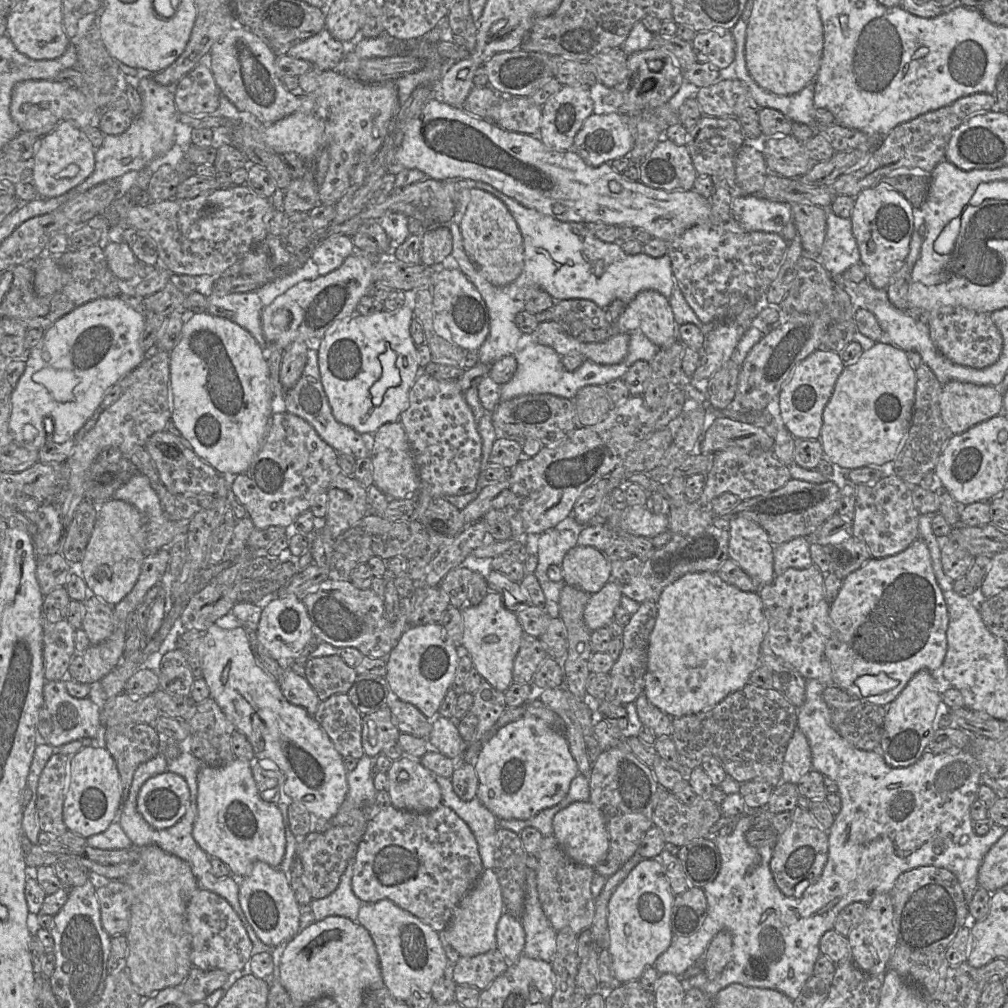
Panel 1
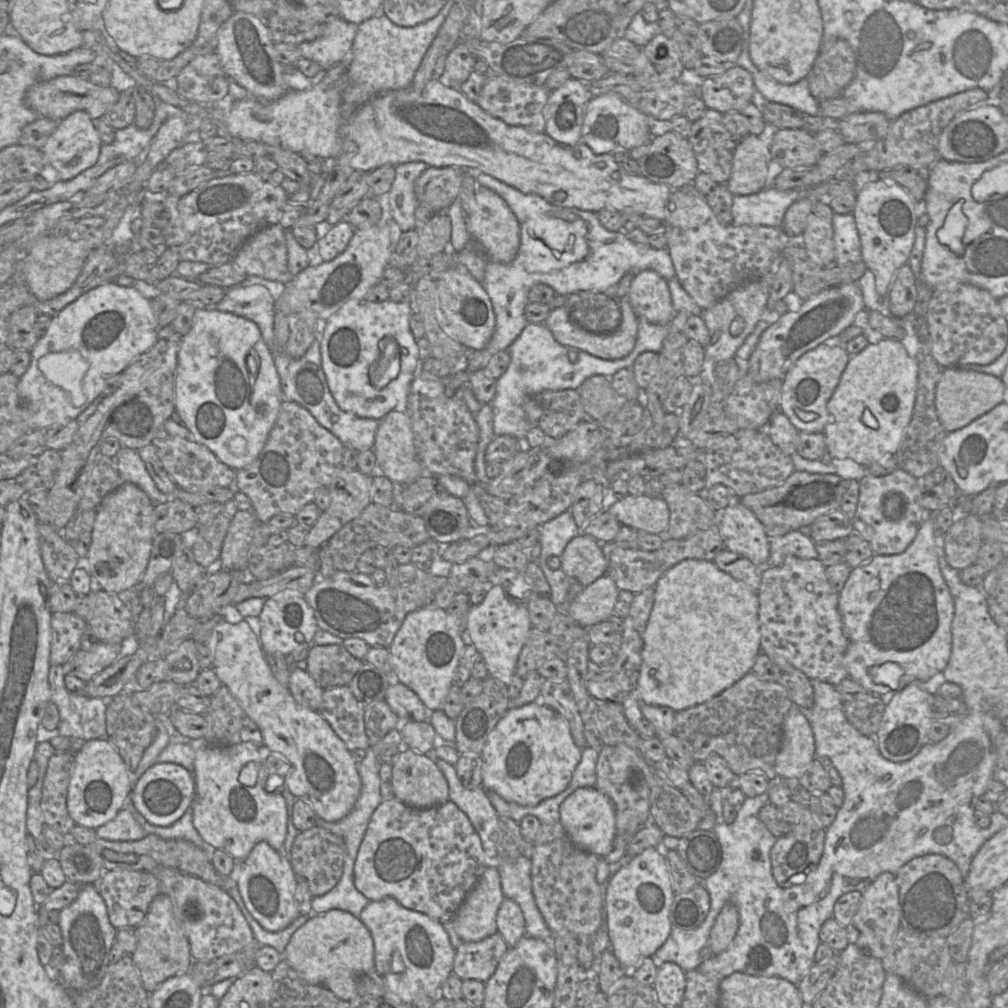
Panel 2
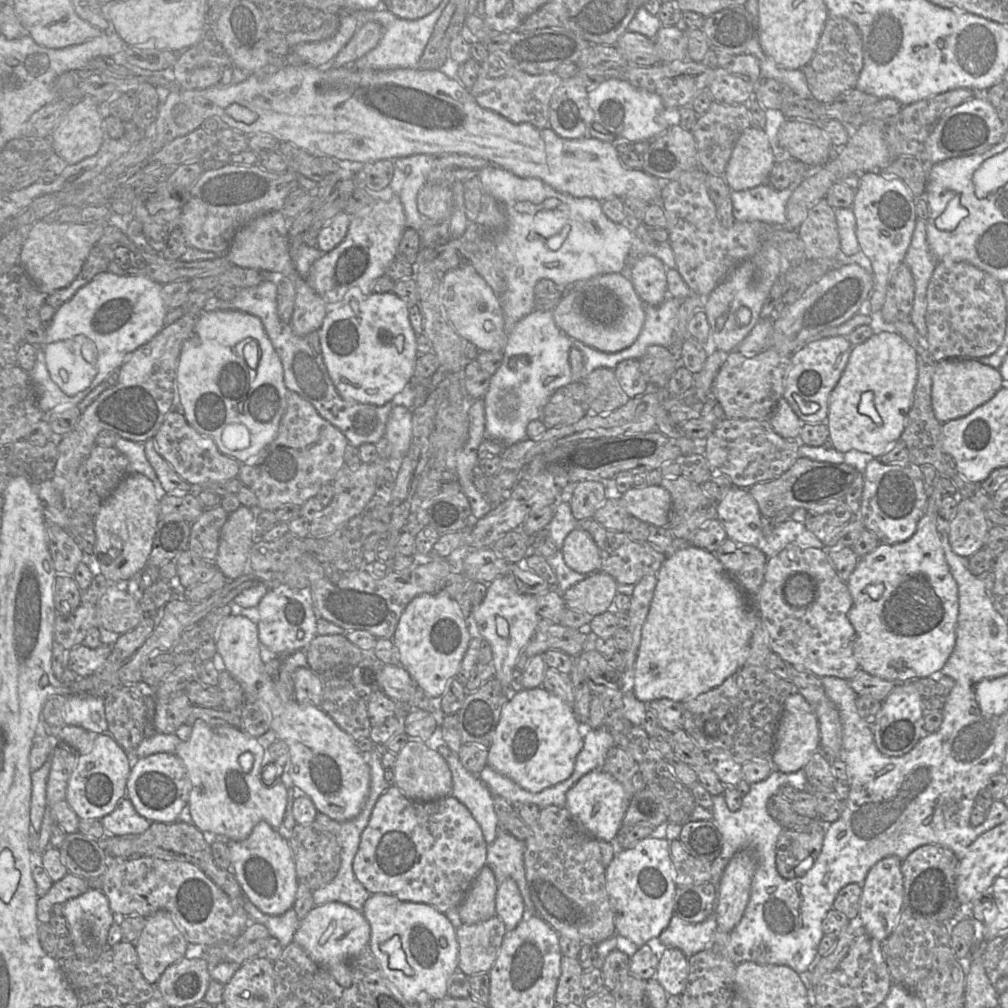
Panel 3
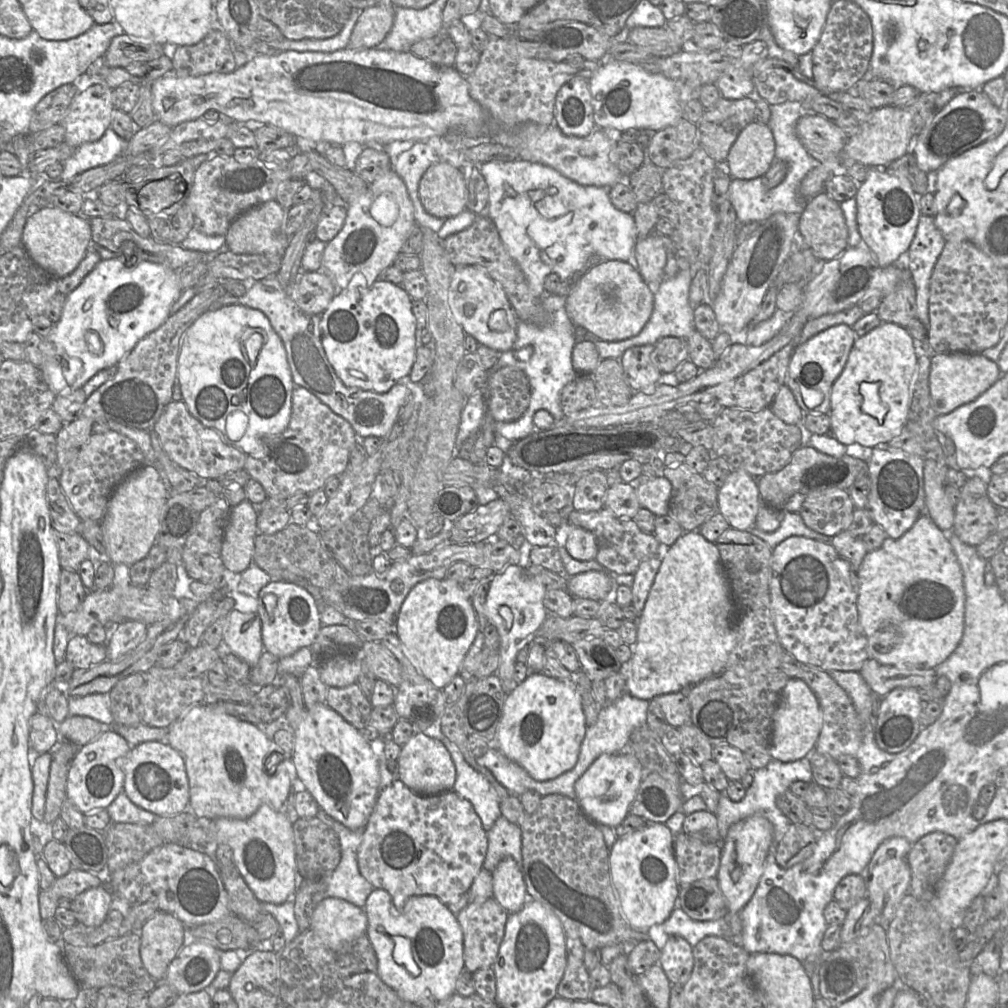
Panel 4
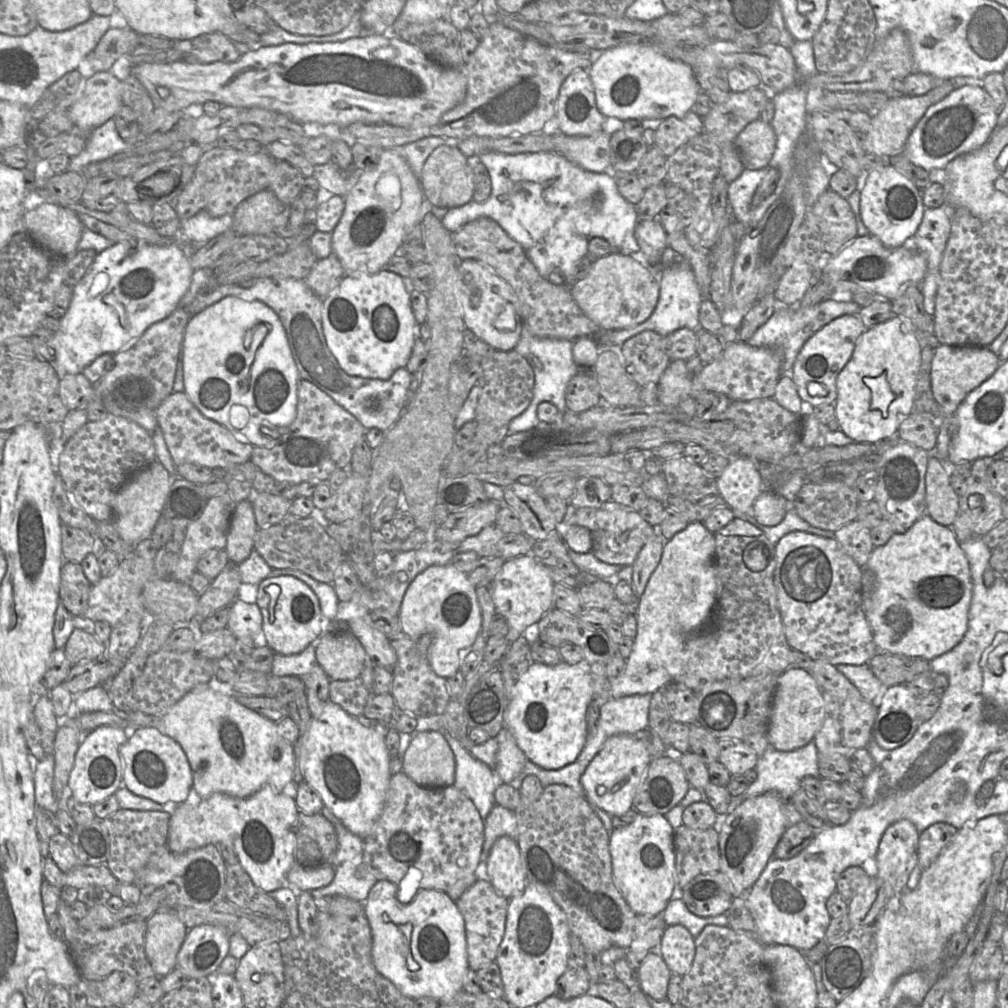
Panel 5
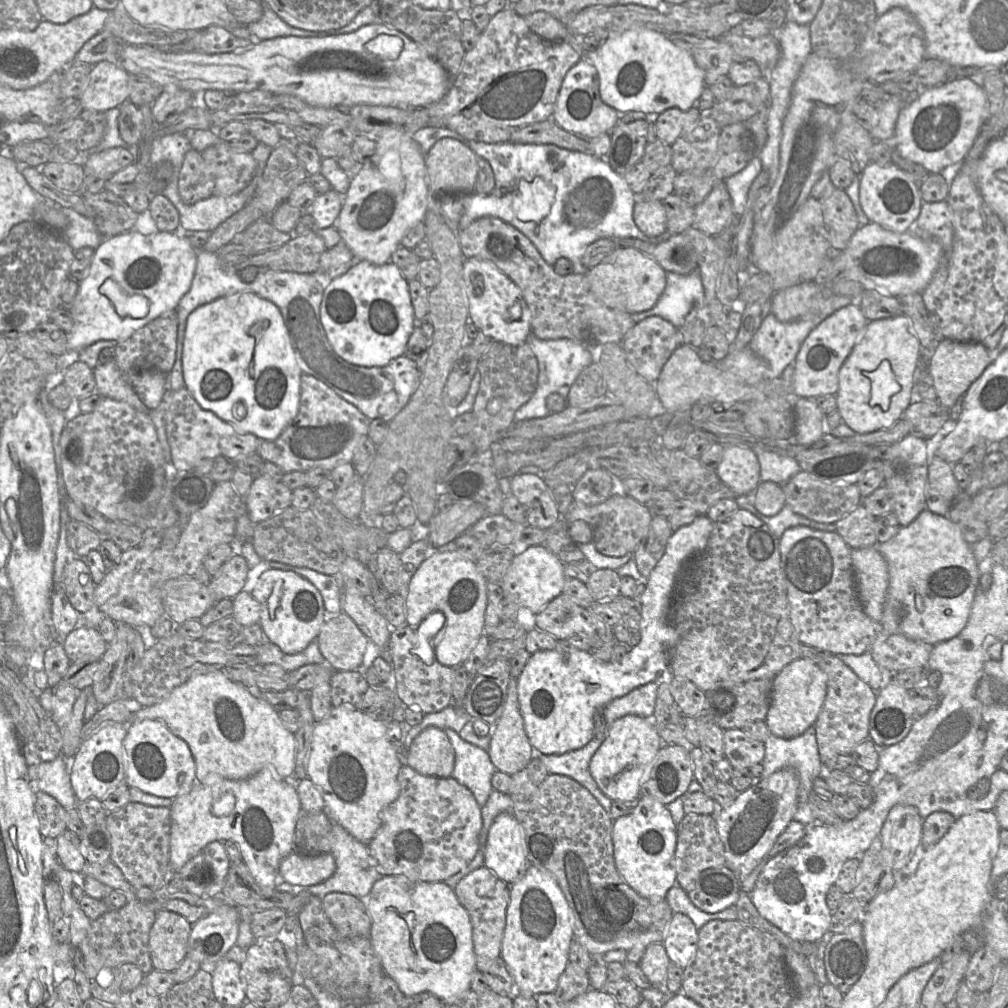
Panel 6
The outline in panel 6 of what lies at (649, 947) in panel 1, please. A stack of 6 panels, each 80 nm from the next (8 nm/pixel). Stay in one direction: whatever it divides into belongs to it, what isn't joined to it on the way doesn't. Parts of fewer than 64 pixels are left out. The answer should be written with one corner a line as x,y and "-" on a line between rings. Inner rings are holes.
651,796
638,798
637,806
630,814
614,820
612,841
616,868
626,883
651,902
666,899
667,892
677,881
677,824
666,805

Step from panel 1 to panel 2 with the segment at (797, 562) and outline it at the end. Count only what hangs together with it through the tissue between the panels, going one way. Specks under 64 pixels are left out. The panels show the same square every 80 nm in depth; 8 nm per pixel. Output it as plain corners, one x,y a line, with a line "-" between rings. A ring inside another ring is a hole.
801,530
791,531
782,536
771,537
769,540
770,555
767,562
769,566
781,565
789,555
803,559
817,557
814,540

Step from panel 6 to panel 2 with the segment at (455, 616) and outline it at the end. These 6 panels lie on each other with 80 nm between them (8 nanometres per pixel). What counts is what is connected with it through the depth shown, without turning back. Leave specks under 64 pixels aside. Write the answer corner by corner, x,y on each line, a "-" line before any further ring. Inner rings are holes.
422,608
410,612
405,617
389,647
392,665
391,675
396,681
411,689
430,711
439,710
444,705
465,646
463,629
460,629
452,617
447,614
446,609

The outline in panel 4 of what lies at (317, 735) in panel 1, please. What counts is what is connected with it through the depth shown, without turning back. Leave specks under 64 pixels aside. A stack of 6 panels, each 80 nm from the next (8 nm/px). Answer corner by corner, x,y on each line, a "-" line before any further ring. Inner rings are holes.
230,612
223,632
223,643
228,652
254,667
263,653
261,620
258,613
-
326,703
307,708
305,716
292,728
294,750
292,763
297,778
314,797
321,810
341,822
351,830
364,830
372,814
380,793
380,770
378,759
371,745
364,739
361,731
349,724
341,715

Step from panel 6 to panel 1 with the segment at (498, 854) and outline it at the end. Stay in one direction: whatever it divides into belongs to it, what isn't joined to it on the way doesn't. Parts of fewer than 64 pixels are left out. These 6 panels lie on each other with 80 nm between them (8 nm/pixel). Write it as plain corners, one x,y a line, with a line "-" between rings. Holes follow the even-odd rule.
507,912
501,915
496,929
496,946
508,964
524,954
525,931
520,918

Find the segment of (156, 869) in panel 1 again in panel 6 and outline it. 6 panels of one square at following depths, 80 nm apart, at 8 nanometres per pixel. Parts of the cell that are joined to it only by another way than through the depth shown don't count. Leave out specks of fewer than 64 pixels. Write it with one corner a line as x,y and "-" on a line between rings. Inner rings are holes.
168,910
156,913
149,933
149,951
154,970
174,971
187,956
192,924

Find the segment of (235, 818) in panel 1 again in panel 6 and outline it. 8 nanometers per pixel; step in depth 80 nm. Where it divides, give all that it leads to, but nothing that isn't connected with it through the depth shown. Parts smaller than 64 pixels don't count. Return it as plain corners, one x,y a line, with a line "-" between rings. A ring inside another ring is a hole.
221,670
191,677
160,703
141,707
138,715
133,715
126,725
145,719
164,723
188,744
195,761
198,784
212,786
221,780
246,779
264,767
282,779
294,774
295,734
283,726
280,714
268,702
254,697
247,687
230,680

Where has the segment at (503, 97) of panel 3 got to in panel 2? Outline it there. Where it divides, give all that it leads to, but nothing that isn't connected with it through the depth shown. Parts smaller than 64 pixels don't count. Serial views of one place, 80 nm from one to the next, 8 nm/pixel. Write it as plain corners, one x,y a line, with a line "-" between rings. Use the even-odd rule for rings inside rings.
489,68
485,77
485,84
476,102
479,107
508,125
522,126
536,132
545,132
543,108
550,94
550,91
548,91
545,85
508,81
490,72

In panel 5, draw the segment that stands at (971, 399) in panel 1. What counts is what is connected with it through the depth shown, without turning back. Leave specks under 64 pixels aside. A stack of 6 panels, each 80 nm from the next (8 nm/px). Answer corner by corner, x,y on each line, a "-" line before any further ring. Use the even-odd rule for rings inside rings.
939,344
934,352
933,359
931,362
931,389
933,397
939,406
941,415
941,426
939,428
938,437
940,435
941,428
944,424
944,420
947,417
952,417
960,404
966,398
966,396
989,379
998,369
1000,365
999,357
994,354
987,347
981,346
951,346
946,344

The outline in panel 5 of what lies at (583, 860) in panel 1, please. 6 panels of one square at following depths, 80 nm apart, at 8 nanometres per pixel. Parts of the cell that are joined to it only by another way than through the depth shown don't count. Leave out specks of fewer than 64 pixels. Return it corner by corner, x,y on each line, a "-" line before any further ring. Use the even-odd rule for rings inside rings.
650,730
617,734
604,742
580,778
585,797
594,808
614,816
622,816
631,809
633,798
653,760
649,754
649,735

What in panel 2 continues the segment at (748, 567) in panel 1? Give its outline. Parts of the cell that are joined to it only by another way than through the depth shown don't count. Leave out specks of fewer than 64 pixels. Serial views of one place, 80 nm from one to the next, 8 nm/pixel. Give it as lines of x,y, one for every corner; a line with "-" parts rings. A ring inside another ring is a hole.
740,499
716,511
716,522
726,549
741,554
754,564
765,567
770,555
770,540
763,524

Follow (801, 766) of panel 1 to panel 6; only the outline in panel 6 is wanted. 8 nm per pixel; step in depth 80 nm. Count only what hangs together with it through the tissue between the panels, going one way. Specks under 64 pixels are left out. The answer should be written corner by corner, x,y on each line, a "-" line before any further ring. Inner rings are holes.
800,657
786,665
772,681
766,716
769,731
781,738
794,738
815,725
827,693
827,676
810,658

